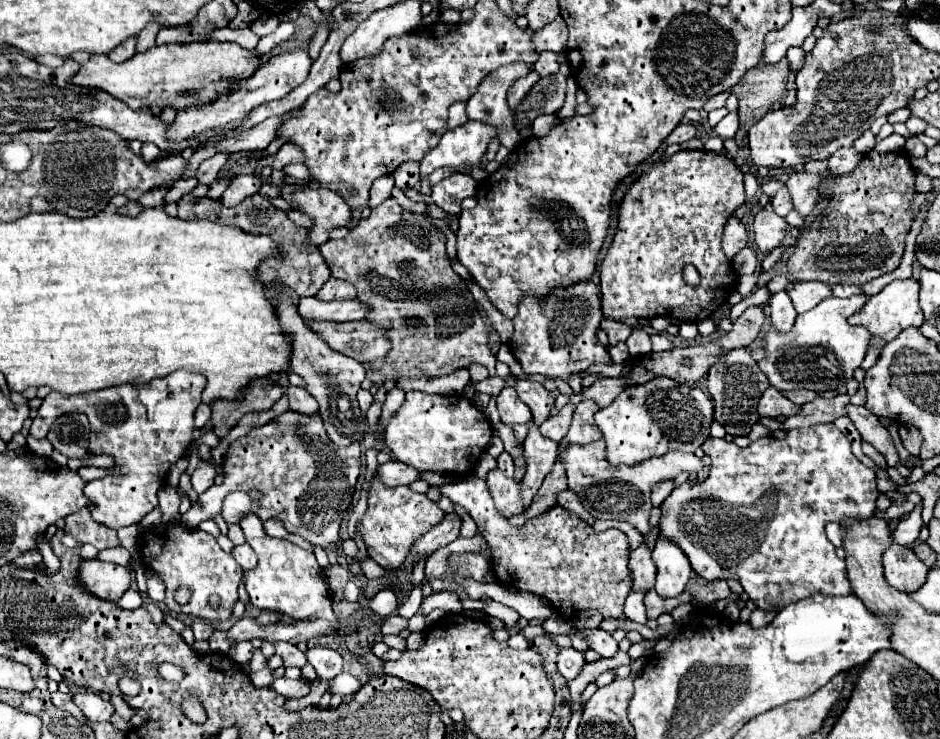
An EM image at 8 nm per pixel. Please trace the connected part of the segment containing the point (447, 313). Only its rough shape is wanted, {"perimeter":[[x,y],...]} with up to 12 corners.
{"perimeter":[[393,198],[321,254],[383,378],[495,370],[445,234]]}

